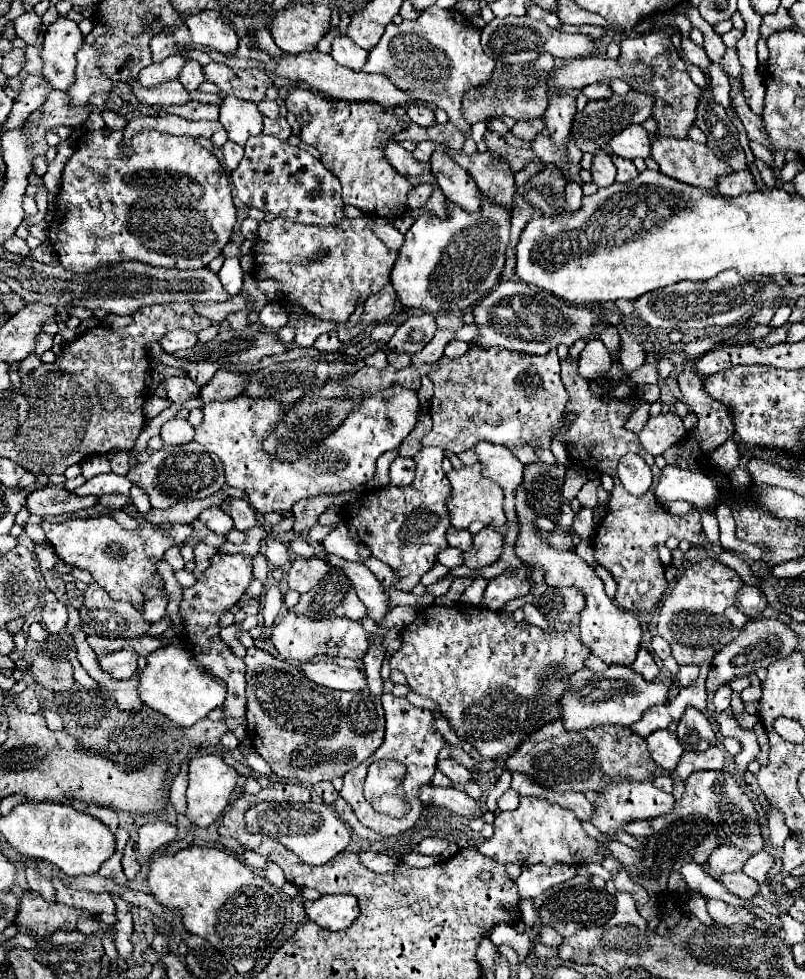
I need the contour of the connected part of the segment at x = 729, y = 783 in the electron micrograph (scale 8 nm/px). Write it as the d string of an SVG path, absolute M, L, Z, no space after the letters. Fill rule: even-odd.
M696 771L686 779L686 793L680 801L674 803L672 811L664 817L656 817L656 819L646 819L646 821L632 821L628 825L624 825L624 831L634 835L634 837L648 837L658 833L660 829L664 829L670 821L676 821L680 817L688 817L688 815L702 815L708 821L712 821L716 825L716 833L720 839L730 839L732 837L732 829L734 829L734 843L726 843L732 847L740 847L746 849L750 855L758 853L764 849L764 837L760 833L760 823L758 823L758 813L754 809L754 797L750 797L740 783L736 781L734 775L726 773L726 771Z

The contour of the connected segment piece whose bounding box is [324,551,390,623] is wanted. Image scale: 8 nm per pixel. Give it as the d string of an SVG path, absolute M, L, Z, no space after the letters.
M324 551L324 557L334 567L342 569L342 573L352 581L352 587L356 589L360 601L366 605L368 617L374 619L376 623L380 623L390 613L390 605L388 605L388 595L384 593L378 579L372 575L372 571L364 563L346 561L346 559L342 559L338 555L332 555L328 551Z

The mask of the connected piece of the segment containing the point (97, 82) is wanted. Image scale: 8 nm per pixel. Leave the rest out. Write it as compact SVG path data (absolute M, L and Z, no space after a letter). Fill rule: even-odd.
M88 43L82 45L82 49L76 53L78 67L76 67L76 81L72 89L66 93L76 101L76 105L86 105L94 93L104 91L106 95L112 91L112 79L104 77L96 65L98 51L92 49Z

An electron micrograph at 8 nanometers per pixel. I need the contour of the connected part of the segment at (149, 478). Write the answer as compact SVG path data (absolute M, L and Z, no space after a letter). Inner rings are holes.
M192 441L186 445L164 445L160 451L152 453L144 463L138 463L128 473L128 479L140 489L144 489L154 509L168 509L178 501L204 499L220 491L220 487L224 485L224 469L214 453L208 453L200 443Z

